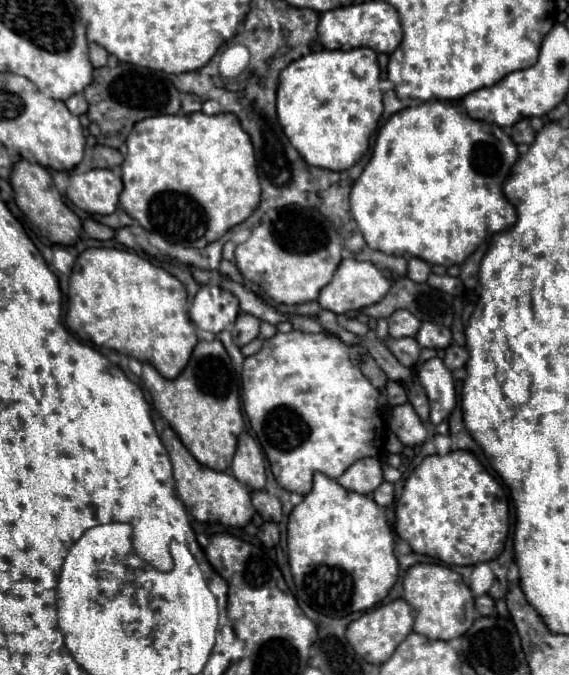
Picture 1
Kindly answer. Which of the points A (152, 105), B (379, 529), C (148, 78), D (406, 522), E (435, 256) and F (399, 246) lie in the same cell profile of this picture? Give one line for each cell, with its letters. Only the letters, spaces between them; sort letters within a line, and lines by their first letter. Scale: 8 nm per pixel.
A C
B
D
E F

